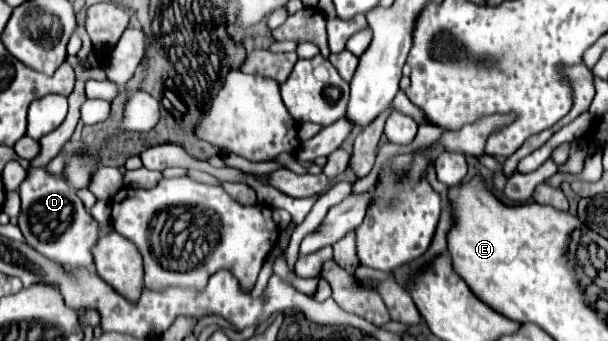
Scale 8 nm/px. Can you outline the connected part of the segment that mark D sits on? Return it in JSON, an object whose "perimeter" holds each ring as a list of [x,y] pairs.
{"perimeter":[[[45,168],[29,170],[21,188],[21,214],[19,228],[29,246],[33,246],[45,258],[71,266],[93,270],[93,246],[99,240],[99,224],[85,210],[75,190],[61,178],[47,174]]]}

